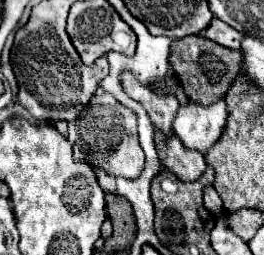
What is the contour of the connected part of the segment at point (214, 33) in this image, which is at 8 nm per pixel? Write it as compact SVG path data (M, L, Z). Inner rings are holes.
M212 19L210 27L206 31L202 31L204 37L208 37L210 41L216 41L228 49L240 49L240 41L242 41L242 33L236 31L234 27L226 25L220 19Z

